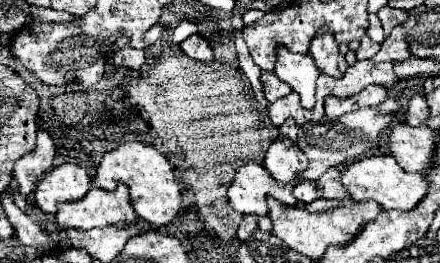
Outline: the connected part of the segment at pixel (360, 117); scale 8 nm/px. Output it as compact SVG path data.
M357 109L353 113L341 115L339 119L323 119L319 123L305 123L299 127L301 137L297 143L303 143L303 151L307 151L309 167L299 175L301 179L319 179L329 167L339 167L349 161L363 157L371 147L379 147L379 137L385 127L389 127L393 115L379 113L377 109Z

